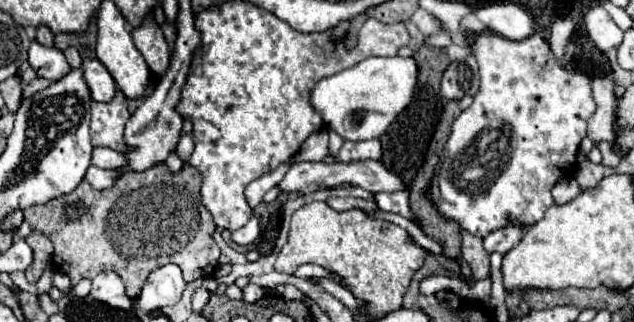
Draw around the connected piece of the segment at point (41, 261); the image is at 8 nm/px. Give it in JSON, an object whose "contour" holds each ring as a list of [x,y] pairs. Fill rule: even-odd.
{"contour":[[[32,232],[26,242],[32,246],[34,250],[34,260],[32,260],[32,266],[28,266],[26,270],[26,278],[28,282],[36,282],[42,272],[50,266],[50,260],[52,260],[52,242],[40,234],[40,232]]]}

